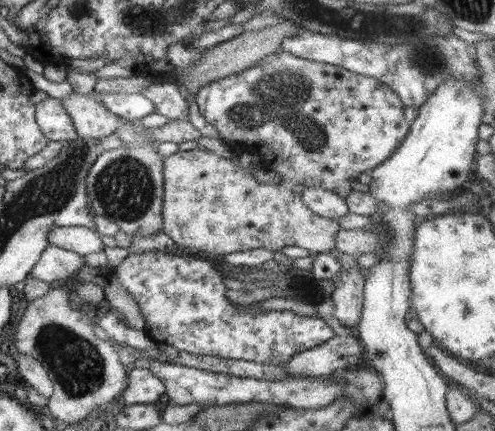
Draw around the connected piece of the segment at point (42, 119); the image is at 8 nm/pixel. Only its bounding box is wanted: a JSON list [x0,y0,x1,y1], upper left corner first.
[35,96,78,142]

